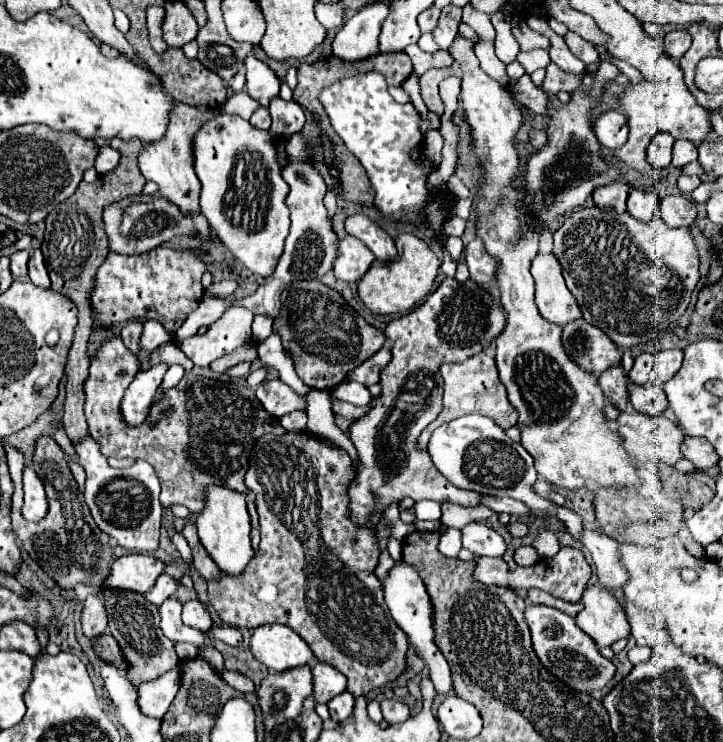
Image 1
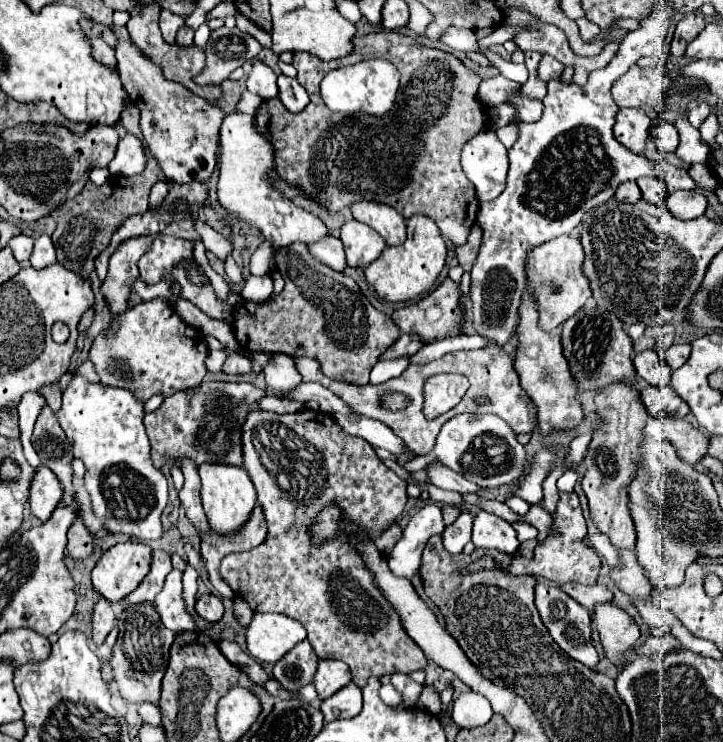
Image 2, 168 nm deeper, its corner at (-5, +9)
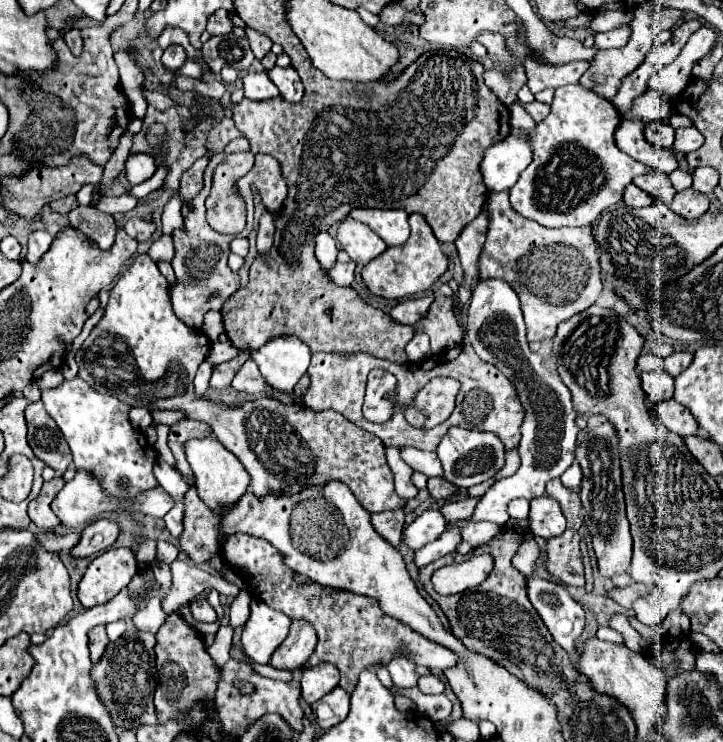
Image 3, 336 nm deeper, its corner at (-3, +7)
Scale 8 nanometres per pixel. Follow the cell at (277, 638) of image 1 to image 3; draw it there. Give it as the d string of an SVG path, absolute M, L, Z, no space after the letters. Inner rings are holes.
M251 599L251 613L243 625L241 645L243 651L257 663L269 663L271 653L283 643L291 619L265 603Z

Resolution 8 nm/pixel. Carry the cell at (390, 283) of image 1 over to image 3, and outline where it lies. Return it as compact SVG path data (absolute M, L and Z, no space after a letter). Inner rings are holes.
M413 213L409 215L409 225L411 225L411 235L403 245L387 247L377 259L369 261L363 267L361 277L373 295L379 295L385 299L415 297L417 293L427 291L447 271L449 259L441 251L441 245L435 239L433 231L429 231L429 225L425 223L425 219Z

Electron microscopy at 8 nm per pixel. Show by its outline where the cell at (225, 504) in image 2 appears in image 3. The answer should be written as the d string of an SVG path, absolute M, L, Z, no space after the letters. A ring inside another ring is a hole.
M203 437L203 439L189 439L185 443L185 455L195 475L195 489L201 497L201 501L211 507L213 511L219 511L221 505L233 505L235 499L239 499L249 489L249 475L241 461L227 451L217 439Z

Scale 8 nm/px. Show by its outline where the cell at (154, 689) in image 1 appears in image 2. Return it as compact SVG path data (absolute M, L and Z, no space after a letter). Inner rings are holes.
M143 703L139 707L139 715L141 715L143 723L151 723L151 725L161 723L161 707L155 705L155 703Z

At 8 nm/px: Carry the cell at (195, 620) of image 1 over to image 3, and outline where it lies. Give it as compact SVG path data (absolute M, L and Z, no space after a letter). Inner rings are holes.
M193 599L189 603L189 611L191 611L191 617L195 621L203 621L203 623L217 621L217 615L215 615L213 607L207 603L207 599Z

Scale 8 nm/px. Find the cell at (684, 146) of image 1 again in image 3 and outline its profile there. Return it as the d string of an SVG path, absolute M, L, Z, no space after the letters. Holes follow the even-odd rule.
M679 127L679 129L675 129L673 151L689 153L693 149L699 149L701 145L703 145L703 135L695 127Z

